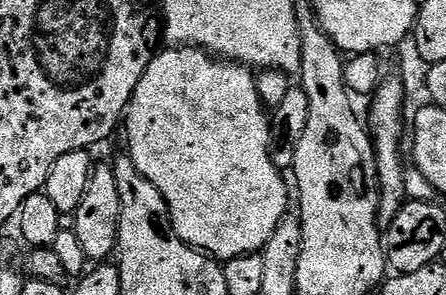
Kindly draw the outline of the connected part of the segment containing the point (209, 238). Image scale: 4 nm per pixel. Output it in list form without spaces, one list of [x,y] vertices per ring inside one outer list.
[[[171,46],[168,52],[152,55],[149,66],[137,82],[137,90],[133,94],[131,104],[127,108],[125,117],[125,129],[127,128],[127,148],[133,166],[157,190],[161,190],[161,198],[169,206],[171,225],[176,234],[191,248],[199,252],[206,252],[208,256],[220,261],[236,260],[242,256],[254,256],[262,253],[264,246],[273,238],[273,234],[279,228],[279,224],[288,215],[287,212],[287,184],[283,181],[284,173],[277,166],[273,166],[271,157],[271,122],[269,112],[259,97],[256,88],[256,77],[252,69],[235,63],[233,60],[216,58],[212,53],[204,52],[201,48],[189,48],[186,46]]]

